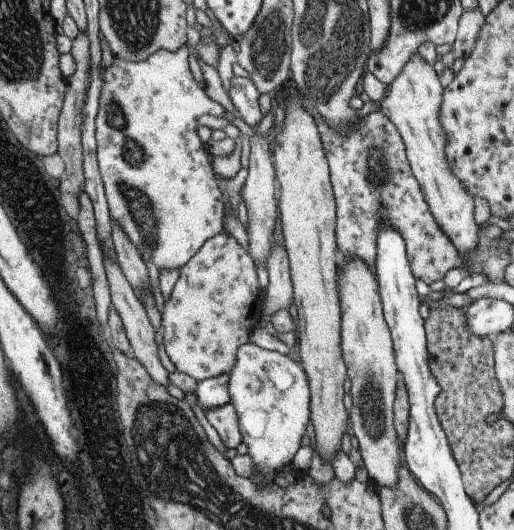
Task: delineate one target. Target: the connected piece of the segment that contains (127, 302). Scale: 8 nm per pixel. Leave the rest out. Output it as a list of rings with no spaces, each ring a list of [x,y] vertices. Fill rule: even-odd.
[[[102,254],[102,256],[107,280],[109,282],[112,306],[117,311],[117,314],[119,314],[121,322],[123,322],[127,338],[129,339],[130,345],[133,347],[135,360],[139,360],[139,364],[143,364],[143,368],[147,369],[147,374],[149,374],[159,386],[168,388],[169,384],[171,384],[169,372],[163,367],[157,352],[160,342],[159,334],[155,328],[153,328],[153,324],[149,322],[149,316],[147,316],[143,304],[141,304],[141,301],[137,298],[133,286],[129,284],[125,275],[121,272],[118,262],[115,262],[113,258],[109,258],[107,254]]]

